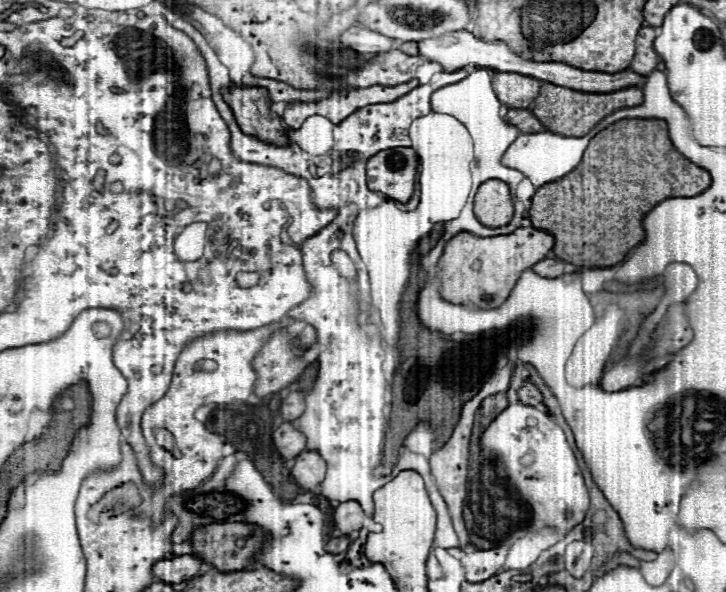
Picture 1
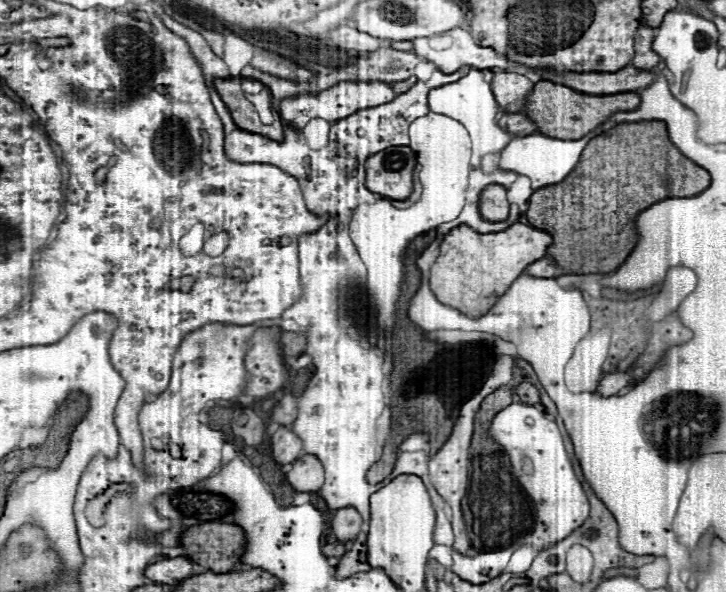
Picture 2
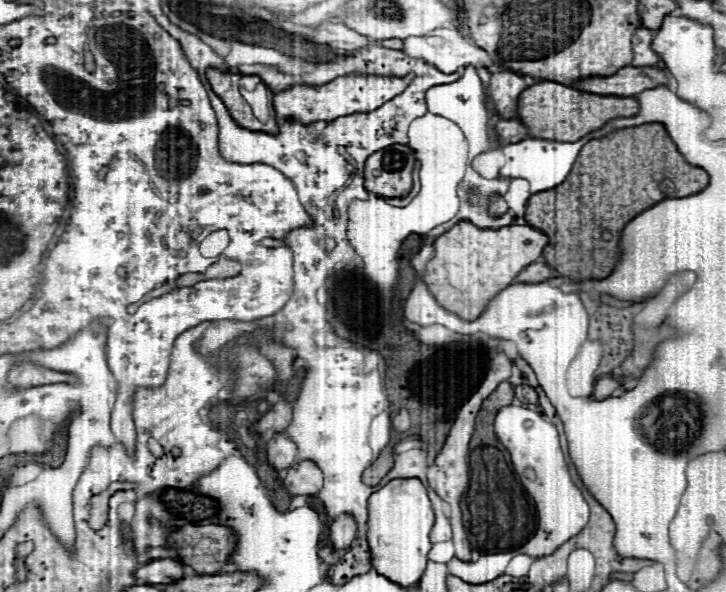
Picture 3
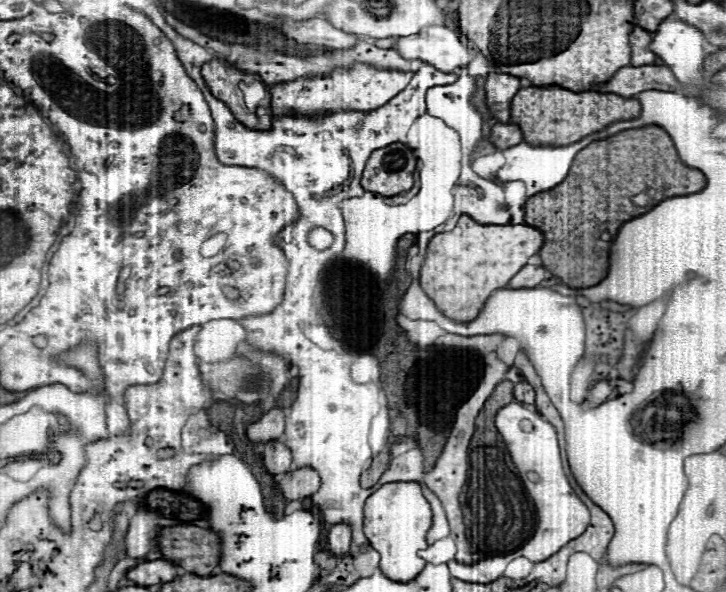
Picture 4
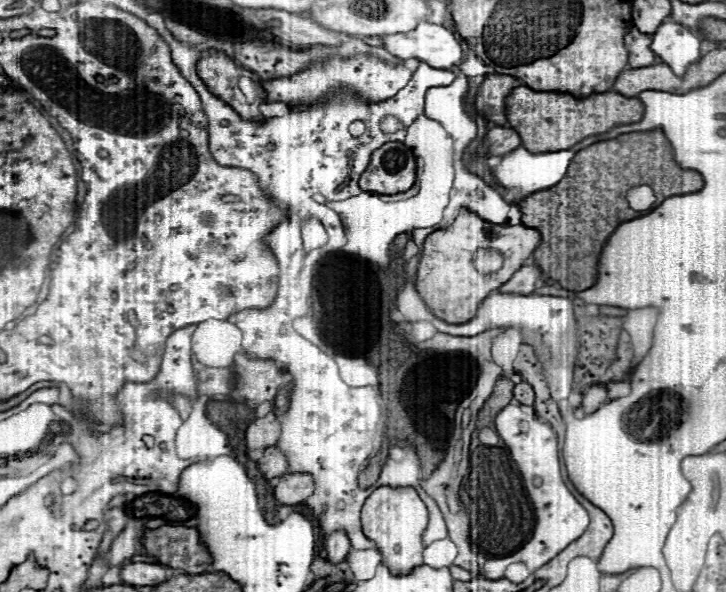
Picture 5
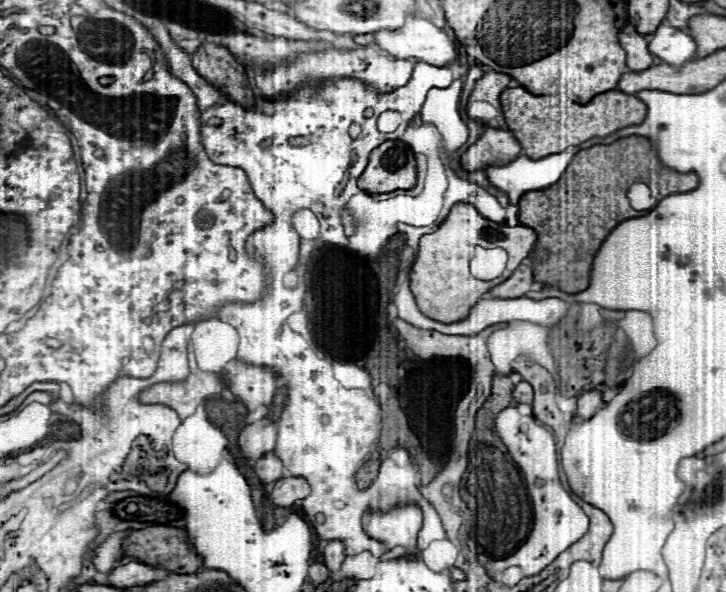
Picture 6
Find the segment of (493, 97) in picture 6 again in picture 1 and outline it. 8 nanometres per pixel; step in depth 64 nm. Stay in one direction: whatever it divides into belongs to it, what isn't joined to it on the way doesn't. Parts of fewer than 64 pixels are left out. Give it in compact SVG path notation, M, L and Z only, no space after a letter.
M498 72L494 76L494 92L510 108L528 108L536 100L540 86L542 80L516 72Z

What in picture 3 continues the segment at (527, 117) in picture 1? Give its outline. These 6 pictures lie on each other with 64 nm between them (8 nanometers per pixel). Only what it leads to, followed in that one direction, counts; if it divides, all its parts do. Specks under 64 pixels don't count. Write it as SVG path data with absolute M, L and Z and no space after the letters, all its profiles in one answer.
M508 118L508 120L498 120L496 132L500 134L502 144L512 144L528 138L528 128L520 122L520 118Z

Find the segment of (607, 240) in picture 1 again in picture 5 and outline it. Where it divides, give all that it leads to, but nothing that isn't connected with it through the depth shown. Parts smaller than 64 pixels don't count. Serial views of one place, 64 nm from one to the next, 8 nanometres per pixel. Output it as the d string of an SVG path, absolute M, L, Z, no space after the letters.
M660 130L628 132L628 134L620 134L614 140L596 142L588 148L582 148L574 156L566 176L554 188L534 192L520 202L522 224L536 228L542 234L542 242L534 252L538 268L542 272L548 272L548 276L552 280L560 282L562 288L568 288L568 290L582 292L582 290L594 286L594 282L598 280L598 262L600 262L600 254L602 254L604 244L608 242L612 232L622 222L628 222L628 220L640 216L640 212L636 212L628 206L626 194L630 188L642 186L642 184L648 184L654 190L656 202L660 204L664 198L670 198L674 194L688 194L688 192L700 190L704 186L704 180L696 170L684 170L674 162L672 148L670 148L664 132L660 132Z

